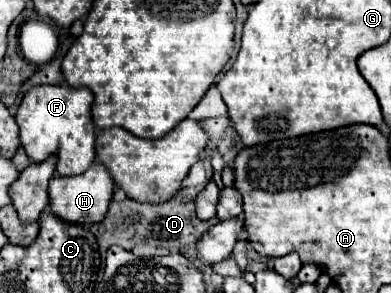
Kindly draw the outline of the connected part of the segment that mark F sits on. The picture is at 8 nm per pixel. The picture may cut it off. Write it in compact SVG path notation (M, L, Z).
M34 86L26 92L16 122L20 126L20 140L32 162L42 162L50 154L58 156L58 174L70 176L84 172L96 160L96 126L92 120L94 96L88 88L70 86Z

